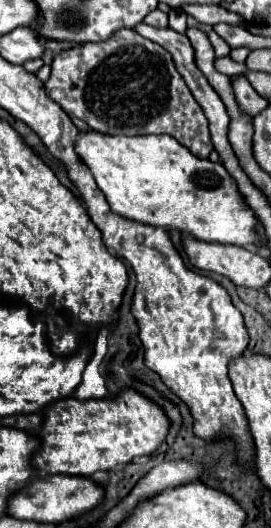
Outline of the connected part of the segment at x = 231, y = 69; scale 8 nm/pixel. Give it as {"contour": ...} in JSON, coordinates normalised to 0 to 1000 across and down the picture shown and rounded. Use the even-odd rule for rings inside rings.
{"contour":[[[808,108],[808,112],[793,112],[793,131],[801,131],[808,138],[838,142],[838,146],[897,142],[904,134],[919,134],[904,119],[875,119],[875,116],[860,116],[852,108]]]}

